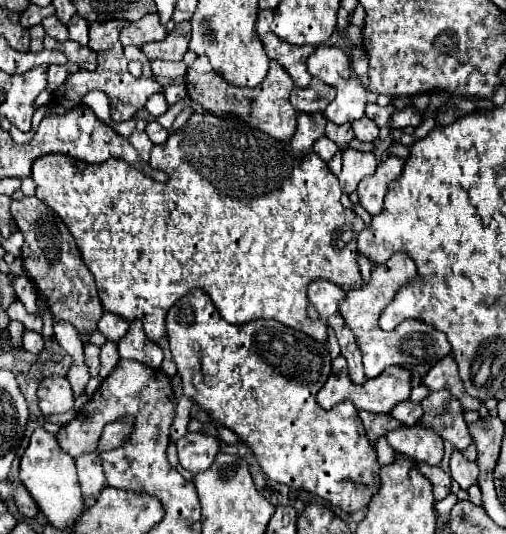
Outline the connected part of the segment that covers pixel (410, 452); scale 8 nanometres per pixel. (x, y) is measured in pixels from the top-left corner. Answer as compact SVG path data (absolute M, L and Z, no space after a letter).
M419 425L395 429L385 437L399 455L411 457L417 463L439 465L443 459L443 439L439 439L437 433Z

